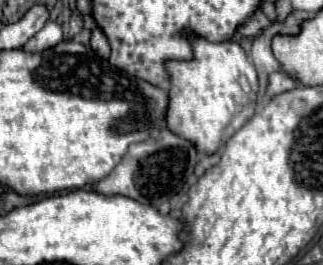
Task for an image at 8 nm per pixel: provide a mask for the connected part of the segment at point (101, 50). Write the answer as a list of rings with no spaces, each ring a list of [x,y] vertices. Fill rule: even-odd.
[[[94,29],[92,31],[92,51],[98,53],[100,57],[110,57],[110,45],[108,45],[108,39],[104,37],[104,33],[100,29]]]

